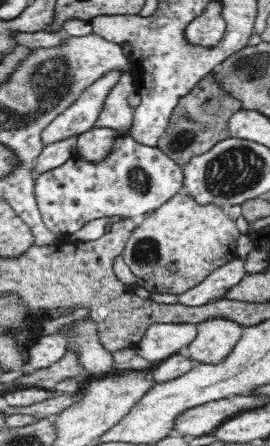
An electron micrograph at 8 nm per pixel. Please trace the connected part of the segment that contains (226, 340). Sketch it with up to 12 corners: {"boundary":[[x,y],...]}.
{"boundary":[[229,319],[197,324],[183,349],[196,365],[220,365],[243,327]]}

